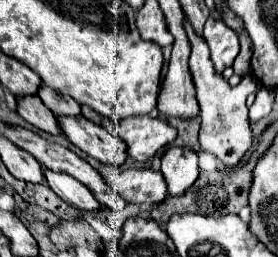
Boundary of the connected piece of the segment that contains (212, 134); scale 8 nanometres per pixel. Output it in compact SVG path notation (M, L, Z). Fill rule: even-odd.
M185 23L185 29L187 29L187 37L191 41L189 69L191 69L191 75L193 75L193 83L197 87L197 101L201 105L199 145L201 145L203 151L207 151L207 153L215 155L217 159L221 159L225 167L235 167L241 161L241 157L249 151L249 147L253 145L253 133L251 133L251 125L247 121L245 99L247 99L249 93L255 93L261 85L259 85L259 81L245 75L239 85L231 87L229 81L221 73L215 71L215 67L213 67L213 63L209 59L207 43L193 33L189 23Z

